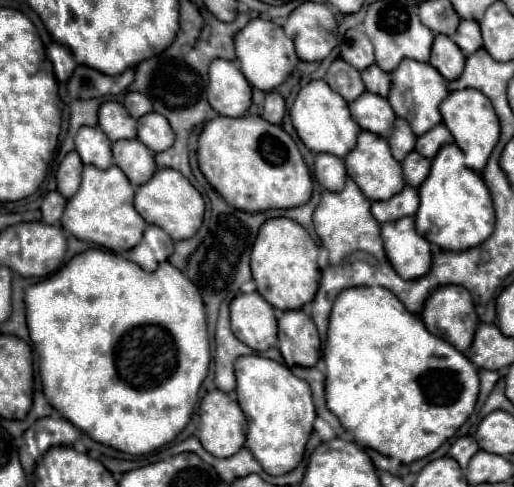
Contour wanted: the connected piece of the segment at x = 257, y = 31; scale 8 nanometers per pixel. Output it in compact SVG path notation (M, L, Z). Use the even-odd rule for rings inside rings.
M263 18L251 20L235 36L235 48L237 48L237 60L241 64L241 72L245 74L245 78L249 80L251 86L255 86L263 92L271 92L277 86L281 86L287 80L287 76L291 74L291 70L295 68L295 64L299 62L299 58L295 56L295 50L293 50L293 42L285 36L283 28L277 26L275 22L263 20Z

